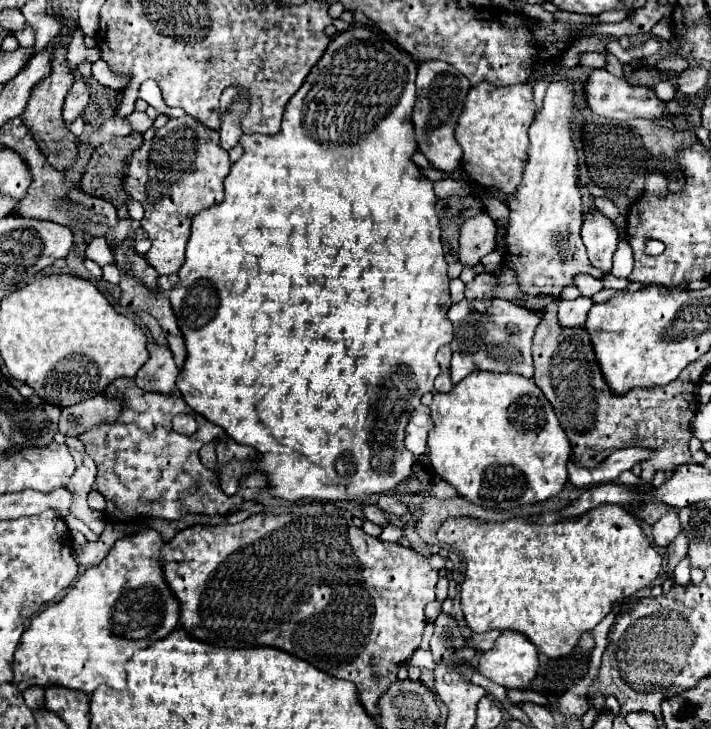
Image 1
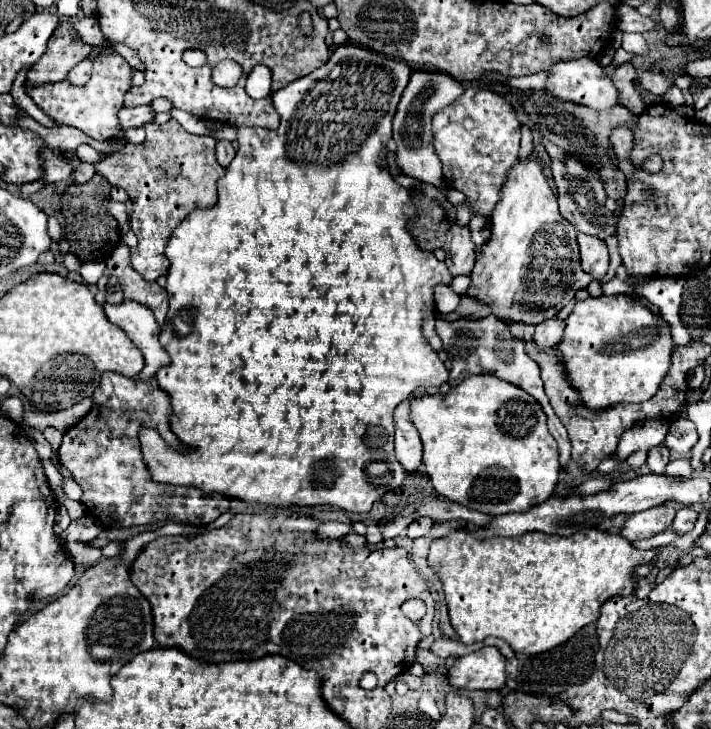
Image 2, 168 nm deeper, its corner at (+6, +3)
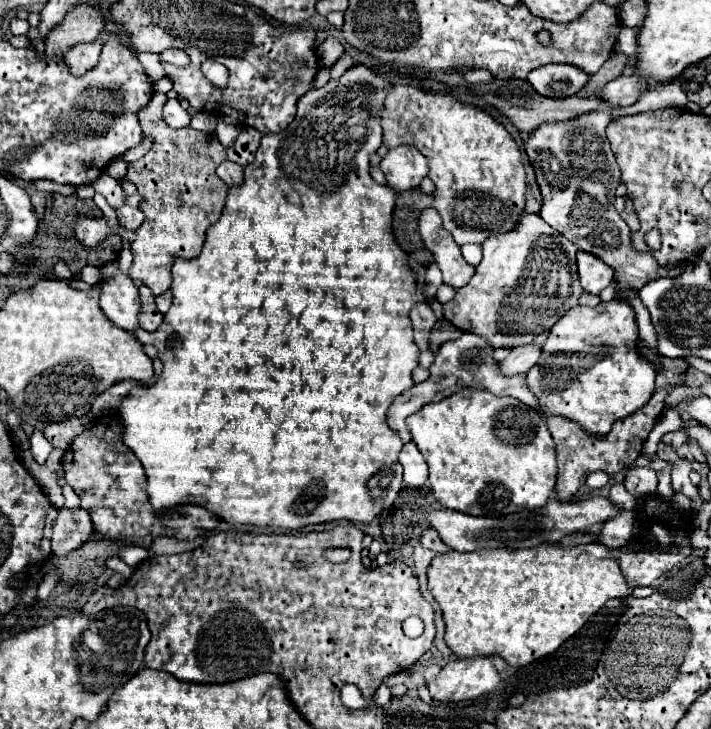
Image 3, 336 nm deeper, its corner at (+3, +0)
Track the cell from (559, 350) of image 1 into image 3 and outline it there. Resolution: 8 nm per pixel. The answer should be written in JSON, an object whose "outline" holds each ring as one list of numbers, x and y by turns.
{"outline":[[650,402,644,408,636,410,634,414,616,420,612,430,604,436,592,436,588,434,580,424,564,418,564,416,548,416,546,426,556,442,556,452,558,452,558,484,556,484,556,494,560,500,570,500,580,486,586,482,590,472,602,470,608,474,618,474,624,468,630,468,636,458,640,456,642,444,648,438,650,430,654,428,658,416,662,414,662,402]]}

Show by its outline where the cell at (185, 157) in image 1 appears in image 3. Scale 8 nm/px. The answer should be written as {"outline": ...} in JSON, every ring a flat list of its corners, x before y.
{"outline":[[154,96,140,112,138,112,138,120,142,124,142,130,146,136,152,138,152,148,136,162,128,164,128,172,124,178,120,178,118,182,130,182,136,186,138,194,142,196,140,202,140,210,144,212,144,222,142,226,136,230,136,240,132,242,132,254,134,254,134,264,130,268,130,278,140,280,142,284,146,284,154,296,166,292,172,284,172,264,176,258,194,258,200,254,204,238,206,238,206,230,218,222,220,212,224,208,224,200,228,194,228,186,224,180,220,180,220,176,216,174,216,168,222,160,226,160,226,152,224,146,208,132,200,132,194,130,190,126,186,128,170,128,164,120,162,120,162,104,164,98]]}

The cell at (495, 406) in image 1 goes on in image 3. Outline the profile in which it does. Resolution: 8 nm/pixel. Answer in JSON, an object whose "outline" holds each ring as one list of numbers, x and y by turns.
{"outline":[[462,388,442,402,422,406,416,414,408,416,406,424,430,468,430,488,444,508,470,516,506,516,544,508,556,490,556,446,546,420,516,398,500,398,488,390]]}

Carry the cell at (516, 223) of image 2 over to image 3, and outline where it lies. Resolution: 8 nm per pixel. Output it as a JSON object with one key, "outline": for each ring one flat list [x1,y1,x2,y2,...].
{"outline":[[522,212,514,230,492,234,482,242,482,260,476,266,474,278,456,292,454,300,444,304,444,316,464,332,484,336,494,348,528,344,540,332,550,330,584,294,578,280,576,252,578,248,564,234,546,224,540,214]]}

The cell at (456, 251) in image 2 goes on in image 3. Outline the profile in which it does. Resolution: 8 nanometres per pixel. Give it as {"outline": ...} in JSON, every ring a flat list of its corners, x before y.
{"outline":[[434,208,422,210,418,228,424,246,434,254,436,264,442,270,444,282,452,284,454,288,462,288,464,284,468,284,468,280,474,276,474,266,464,260,460,246,454,244,452,234,444,228,440,214]]}

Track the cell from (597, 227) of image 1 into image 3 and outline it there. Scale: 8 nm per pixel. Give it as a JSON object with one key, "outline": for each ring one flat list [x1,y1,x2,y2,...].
{"outline":[[584,250,578,252,578,274,580,286,590,294,600,294,614,278,614,270,606,262]]}

